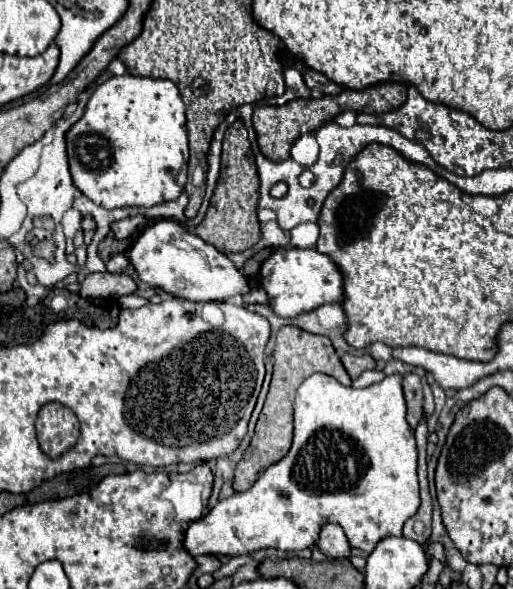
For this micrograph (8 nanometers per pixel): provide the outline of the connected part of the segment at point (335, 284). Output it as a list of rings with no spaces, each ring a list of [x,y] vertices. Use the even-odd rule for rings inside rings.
[[[278,248],[260,268],[260,288],[266,292],[270,308],[284,318],[310,312],[328,302],[342,302],[342,274],[336,264],[314,248]]]

